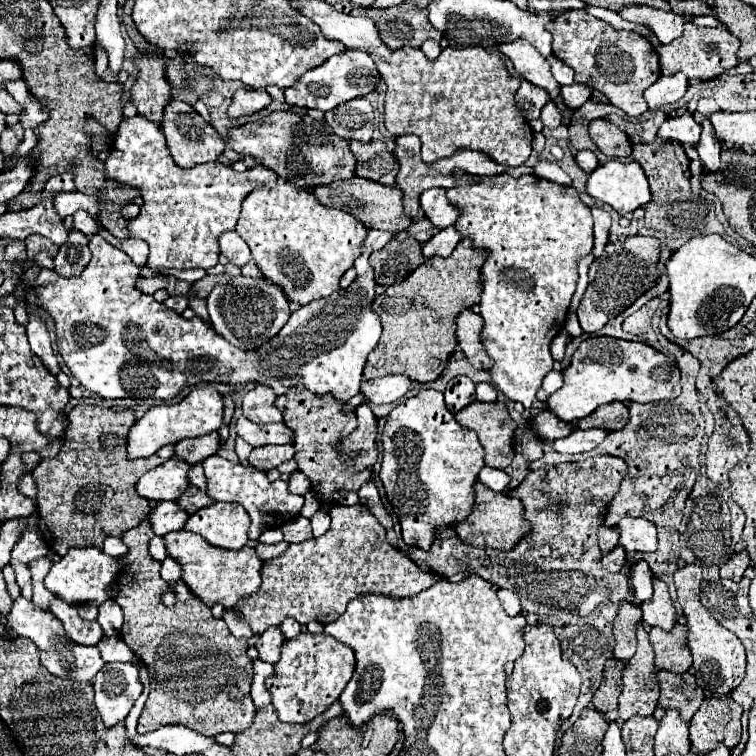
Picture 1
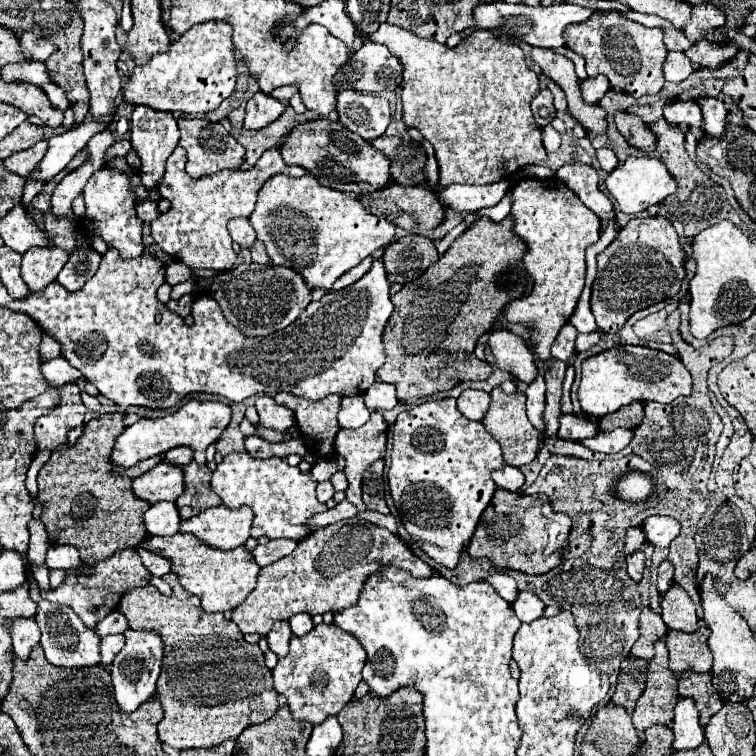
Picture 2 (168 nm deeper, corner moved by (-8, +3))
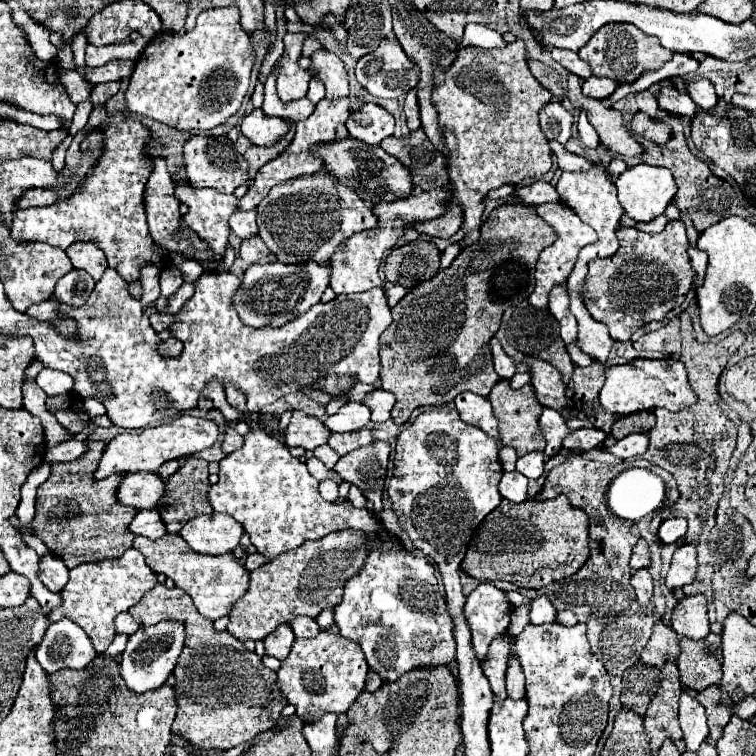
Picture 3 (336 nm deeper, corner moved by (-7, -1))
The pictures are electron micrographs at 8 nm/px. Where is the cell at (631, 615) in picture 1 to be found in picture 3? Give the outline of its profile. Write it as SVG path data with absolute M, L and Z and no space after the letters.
M656 621L640 659L648 665L662 667L664 661L676 659L676 655L680 653L678 641L680 641L680 637L668 625L664 625L662 621Z

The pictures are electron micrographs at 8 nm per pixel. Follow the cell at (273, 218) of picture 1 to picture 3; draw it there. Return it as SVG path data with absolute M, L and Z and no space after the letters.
M326 169L314 175L288 179L276 187L260 201L258 213L258 235L276 255L280 263L302 265L316 261L318 265L330 265L334 253L352 235L364 233L378 227L378 219L372 209L352 193L346 185L332 181Z

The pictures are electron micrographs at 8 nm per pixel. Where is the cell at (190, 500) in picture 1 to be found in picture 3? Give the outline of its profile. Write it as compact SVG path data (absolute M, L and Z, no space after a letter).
M188 457L168 479L168 493L156 507L170 533L178 533L188 519L200 513L212 513L208 489L208 461Z

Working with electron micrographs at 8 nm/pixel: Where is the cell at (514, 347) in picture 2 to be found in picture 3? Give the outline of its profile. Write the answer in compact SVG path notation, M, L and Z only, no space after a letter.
M524 357L524 363L528 365L528 373L532 375L532 387L536 391L536 397L542 405L548 405L552 409L560 409L564 417L570 417L570 407L566 401L566 389L560 385L560 373L546 361Z

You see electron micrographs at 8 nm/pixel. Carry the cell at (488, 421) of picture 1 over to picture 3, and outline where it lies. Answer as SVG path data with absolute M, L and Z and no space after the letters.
M508 379L498 381L490 395L488 395L492 409L494 409L494 417L498 421L500 427L500 441L506 447L516 449L518 457L526 455L526 453L534 453L534 451L542 451L544 449L544 437L540 433L538 427L538 415L540 415L540 403L536 401L536 395L532 393L532 385L524 385L520 389L512 389Z

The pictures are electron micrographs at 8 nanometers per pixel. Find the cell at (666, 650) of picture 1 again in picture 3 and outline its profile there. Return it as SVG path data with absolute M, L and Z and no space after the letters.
M680 639L680 655L676 659L682 685L700 691L708 685L718 685L722 677L722 665L716 661L716 653L704 645L704 639Z

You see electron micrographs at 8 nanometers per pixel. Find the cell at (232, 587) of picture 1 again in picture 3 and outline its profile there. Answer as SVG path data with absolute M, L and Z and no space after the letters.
M168 533L156 541L150 541L146 537L136 537L134 547L142 551L142 555L146 557L146 563L152 567L154 573L162 573L170 577L176 583L176 587L186 591L192 597L198 613L210 621L216 621L228 615L234 603L246 593L250 585L248 569L232 553L224 553L216 557L200 555L192 551L190 545L176 533Z

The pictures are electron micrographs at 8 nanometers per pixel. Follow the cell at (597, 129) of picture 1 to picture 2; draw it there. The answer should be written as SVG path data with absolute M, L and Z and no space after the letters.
M619 111L615 113L615 123L617 123L617 129L623 133L623 137L629 141L629 145L639 147L643 151L655 151L657 137L637 115Z

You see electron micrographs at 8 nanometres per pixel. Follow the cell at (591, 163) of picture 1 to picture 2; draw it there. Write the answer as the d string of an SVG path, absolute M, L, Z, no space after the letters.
M597 149L597 159L599 159L601 169L607 171L607 173L611 173L617 167L617 163L619 163L611 149Z

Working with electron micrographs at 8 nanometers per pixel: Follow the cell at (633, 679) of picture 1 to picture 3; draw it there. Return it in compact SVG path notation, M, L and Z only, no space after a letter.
M666 661L662 667L660 687L656 697L646 707L644 729L650 739L650 749L656 753L664 739L680 739L682 729L678 725L678 699L682 695L682 683L678 679L678 667L674 661Z

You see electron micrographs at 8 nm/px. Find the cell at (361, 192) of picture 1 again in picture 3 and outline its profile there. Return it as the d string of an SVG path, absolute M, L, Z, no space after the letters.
M446 205L446 211L436 217L436 219L430 219L430 221L416 221L412 227L418 231L418 233L426 233L426 235L432 235L432 237L440 237L440 239L450 239L458 227L462 223L462 217L460 217L460 205Z

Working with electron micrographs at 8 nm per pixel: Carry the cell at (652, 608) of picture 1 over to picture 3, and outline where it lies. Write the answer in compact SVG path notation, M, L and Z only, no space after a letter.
M704 595L684 597L676 603L672 611L672 629L688 639L702 639L710 633L710 623L706 615Z

